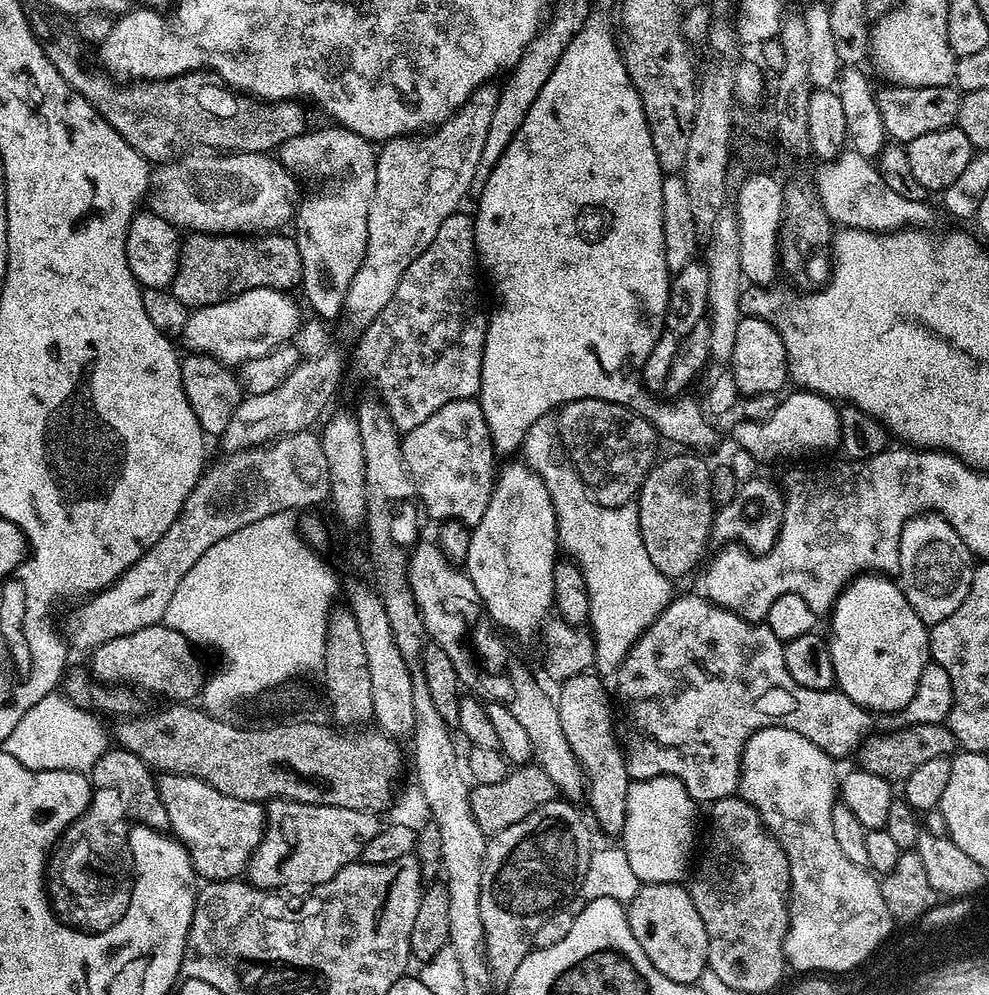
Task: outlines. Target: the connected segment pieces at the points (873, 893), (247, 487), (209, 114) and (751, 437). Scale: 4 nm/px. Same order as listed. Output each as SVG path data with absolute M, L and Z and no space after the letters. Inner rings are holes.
M766 726L762 730L758 730L746 742L744 753L742 754L742 762L740 763L740 787L738 794L746 802L750 802L750 806L754 806L758 810L758 814L764 819L764 824L769 828L776 837L776 841L784 848L784 853L788 856L790 862L790 878L792 879L792 890L788 901L788 933L784 939L784 958L789 965L792 964L797 968L800 974L842 974L851 964L856 964L857 960L864 957L865 953L872 949L873 946L880 946L885 943L894 929L894 921L890 910L886 910L886 902L882 898L882 890L880 889L880 880L867 867L856 865L846 855L842 854L842 849L838 846L837 839L834 838L833 823L831 821L831 811L838 802L838 775L836 776L837 761L831 756L827 756L818 746L814 746L814 742L810 742L810 738L804 738L802 734L798 734L798 730L790 730L782 726Z
M315 431L295 432L289 436L281 436L278 440L273 440L270 444L261 444L259 448L243 448L240 452L234 452L223 457L225 460L221 464L216 464L207 469L201 475L200 480L194 486L194 490L190 490L190 494L186 498L186 502L182 506L182 510L178 514L178 518L174 518L174 522L170 522L170 530L166 530L166 534L162 534L162 538L158 538L158 542L154 542L154 546L146 555L140 559L137 564L132 564L129 568L116 579L115 582L104 589L103 592L97 592L90 596L83 604L80 610L80 617L76 620L76 633L73 634L71 643L85 644L88 650L102 646L106 642L110 642L110 638L122 638L122 634L134 634L134 630L142 630L146 626L154 626L161 623L166 614L166 606L170 606L170 598L174 598L174 590L178 590L178 582L182 582L182 578L186 578L190 566L194 566L194 562L198 562L198 558L202 558L202 554L206 554L206 550L210 550L210 546L214 546L214 542L222 542L222 538L226 538L230 534L234 534L234 530L242 530L242 526L250 526L250 522L258 522L262 518L266 518L270 514L278 514L279 512L292 512L296 508L308 508L310 510L314 504L320 504L329 499L328 491L330 490L330 470L326 462L326 454L320 445L319 435Z
M32 10L29 13L29 24L36 40L42 46L43 53L50 58L50 62L54 62L54 70L58 70L58 74L66 78L71 88L82 94L82 98L86 98L86 102L90 102L90 106L94 106L94 110L98 110L98 114L102 114L102 118L106 118L106 122L110 122L110 126L118 130L118 134L122 134L127 144L134 146L134 150L138 150L138 154L149 162L166 164L169 160L185 155L189 150L211 150L217 154L234 151L271 153L279 149L280 144L286 142L286 138L294 138L309 127L308 120L300 109L303 107L299 103L290 100L261 102L229 88L215 75L204 70L184 72L180 76L171 76L165 80L117 82L99 63L91 64L88 61L87 54L79 48L79 34L73 25L47 11L44 12Z
M803 390L783 397L774 414L764 420L741 419L732 434L739 449L748 452L757 462L774 462L798 458L830 448L840 443L840 413L837 405L827 397Z

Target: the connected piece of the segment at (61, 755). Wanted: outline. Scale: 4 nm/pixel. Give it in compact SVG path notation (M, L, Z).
M67 695L44 696L42 702L30 706L30 710L22 714L22 722L14 726L10 738L2 741L2 750L10 754L10 758L22 762L22 766L31 772L70 770L88 774L95 769L98 758L102 758L102 754L110 747L109 733L108 736L104 733L100 720L101 717L89 709L73 704Z

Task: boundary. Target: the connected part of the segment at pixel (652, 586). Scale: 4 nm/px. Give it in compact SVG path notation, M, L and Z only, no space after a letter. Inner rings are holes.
M549 414L538 418L530 430L526 430L524 443L518 449L523 463L527 464L542 482L546 482L546 490L550 490L550 502L556 515L556 535L561 549L582 570L582 578L586 578L586 590L590 594L590 614L588 624L596 639L595 671L601 677L615 677L620 663L626 654L636 645L636 640L662 614L664 607L674 598L673 581L663 576L650 562L650 554L646 554L646 546L642 546L642 530L638 526L638 510L635 503L623 504L617 508L607 508L594 499L583 478L576 473L576 468L569 464L560 446L556 434L556 417Z

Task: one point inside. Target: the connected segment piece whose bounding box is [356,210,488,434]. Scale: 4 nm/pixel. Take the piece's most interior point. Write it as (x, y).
(425, 349)

